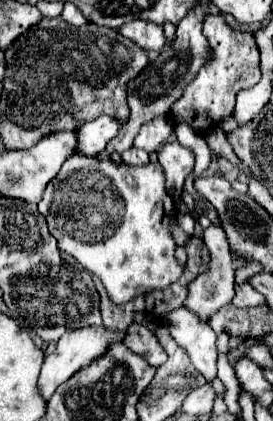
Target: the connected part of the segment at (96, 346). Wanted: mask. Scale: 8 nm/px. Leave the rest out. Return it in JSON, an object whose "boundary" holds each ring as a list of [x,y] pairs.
{"boundary":[[[90,326],[90,328],[82,328],[78,332],[70,332],[66,336],[62,336],[56,350],[52,354],[48,354],[44,364],[42,364],[42,372],[40,372],[40,380],[38,380],[40,396],[48,402],[50,396],[54,394],[54,390],[64,380],[68,380],[74,372],[78,372],[78,368],[90,364],[90,360],[96,360],[98,356],[102,356],[102,350],[106,350],[106,346],[112,342],[120,342],[122,336],[124,336],[124,332],[116,332],[116,330],[110,330],[104,326]]]}

